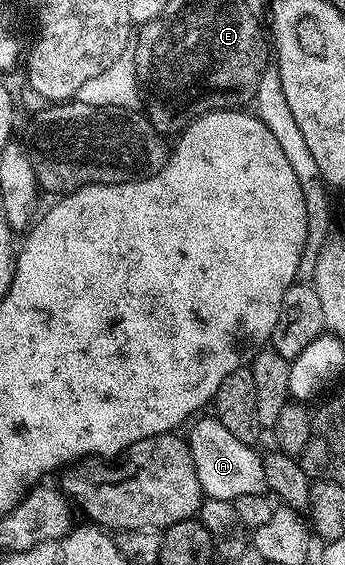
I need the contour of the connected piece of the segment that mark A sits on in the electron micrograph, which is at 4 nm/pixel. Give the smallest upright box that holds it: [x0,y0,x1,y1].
[188,416,266,502]

